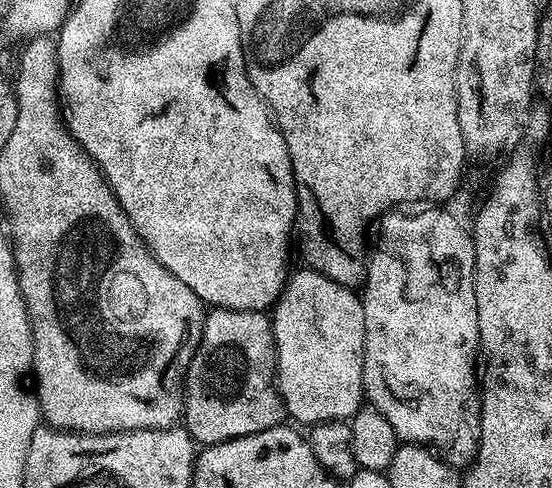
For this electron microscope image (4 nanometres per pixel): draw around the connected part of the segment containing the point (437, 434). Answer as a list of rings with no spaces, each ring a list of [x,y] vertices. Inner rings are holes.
[[[429,205],[424,209],[417,209],[414,215],[404,215],[404,210],[394,209],[381,216],[379,220],[379,226],[381,226],[381,232],[377,235],[377,244],[372,244],[371,250],[367,255],[367,262],[365,264],[365,281],[363,284],[363,290],[360,292],[361,304],[363,305],[363,325],[365,326],[365,356],[363,357],[363,385],[365,386],[365,399],[368,406],[379,409],[379,413],[383,413],[383,417],[387,417],[387,421],[391,421],[391,429],[395,429],[398,440],[407,443],[420,443],[422,445],[428,445],[430,448],[436,450],[437,454],[445,460],[451,467],[458,469],[468,468],[473,459],[477,455],[479,449],[479,433],[481,432],[481,397],[479,394],[479,348],[481,342],[479,341],[479,313],[475,309],[475,245],[473,244],[473,236],[470,228],[465,227],[452,215],[449,211],[441,211],[440,206]]]

